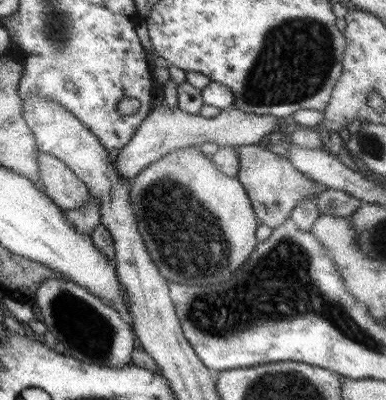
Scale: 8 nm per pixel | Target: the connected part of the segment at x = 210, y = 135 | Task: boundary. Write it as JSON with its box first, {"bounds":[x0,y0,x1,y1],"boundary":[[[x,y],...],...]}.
{"bounds":[112,103,277,180],"boundary":[[[166,103],[153,104],[148,115],[144,117],[133,137],[118,150],[116,160],[112,162],[114,169],[125,179],[133,180],[146,166],[160,160],[182,147],[200,146],[202,143],[214,143],[224,147],[236,147],[248,144],[258,144],[260,139],[277,128],[277,117],[273,115],[254,115],[238,111],[234,107],[220,110],[216,117],[205,118],[191,114],[181,109],[170,108]]]}

